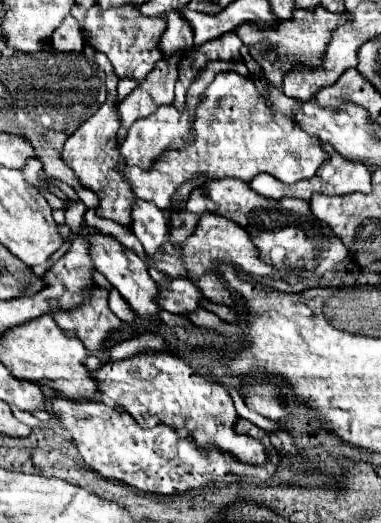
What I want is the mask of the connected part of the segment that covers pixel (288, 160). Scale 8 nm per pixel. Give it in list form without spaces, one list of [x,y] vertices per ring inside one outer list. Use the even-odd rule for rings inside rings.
[[[221,72],[199,100],[201,102],[197,104],[197,116],[193,122],[193,140],[185,148],[169,148],[147,170],[123,164],[123,178],[131,184],[137,198],[149,200],[157,204],[157,208],[167,210],[175,190],[185,180],[199,174],[251,182],[257,174],[267,172],[285,184],[293,184],[313,178],[317,168],[327,160],[327,152],[319,140],[315,140],[315,136],[307,136],[301,128],[291,124],[287,114],[293,112],[297,102],[287,98],[275,86],[259,92],[253,78],[237,72]],[[265,94],[271,98],[273,108],[265,104]]]

